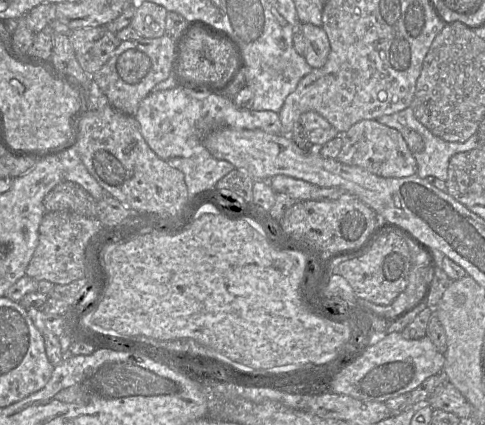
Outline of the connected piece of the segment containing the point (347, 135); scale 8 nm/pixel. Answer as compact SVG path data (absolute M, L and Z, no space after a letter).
M362 120L341 133L343 147L336 158L339 162L358 166L385 178L403 178L417 174L417 162L406 141L396 129L376 120Z

